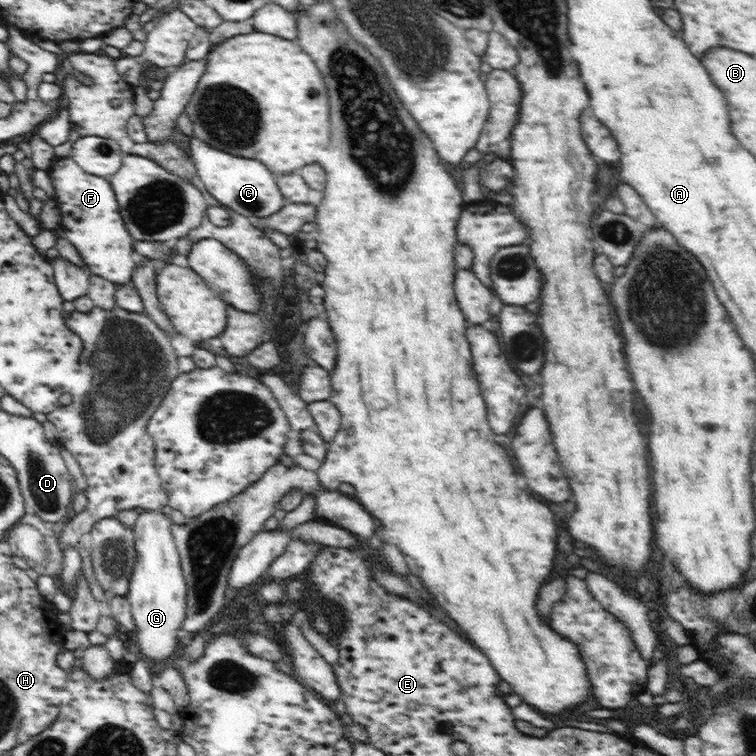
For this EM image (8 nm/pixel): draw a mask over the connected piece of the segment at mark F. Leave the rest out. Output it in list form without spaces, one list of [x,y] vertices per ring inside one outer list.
[[[71,156],[55,158],[47,173],[54,185],[54,200],[61,212],[60,228],[84,259],[90,274],[113,282],[129,284],[135,270],[132,235],[128,232],[108,178],[99,178],[82,170]]]

